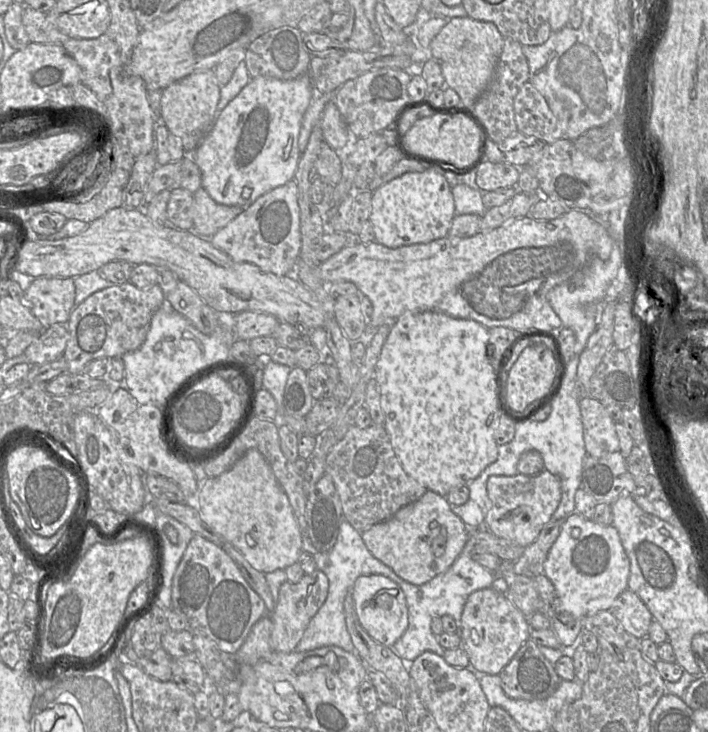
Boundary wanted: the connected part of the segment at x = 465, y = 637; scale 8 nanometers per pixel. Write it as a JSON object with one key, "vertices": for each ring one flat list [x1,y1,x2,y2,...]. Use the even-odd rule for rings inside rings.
{"vertices":[[485,588,469,595,459,622,461,647,469,663,479,672,499,675,521,646,530,639,529,617,513,604,507,594]]}

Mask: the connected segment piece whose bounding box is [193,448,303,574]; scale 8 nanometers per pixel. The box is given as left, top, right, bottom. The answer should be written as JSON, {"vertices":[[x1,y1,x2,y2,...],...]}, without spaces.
{"vertices":[[257,449,247,450,221,475,207,478,193,500,201,519,235,546,254,569,266,574,298,562,303,549,297,520,286,493]]}

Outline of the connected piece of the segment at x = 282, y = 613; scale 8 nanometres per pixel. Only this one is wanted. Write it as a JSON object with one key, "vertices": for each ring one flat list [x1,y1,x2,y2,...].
{"vertices":[[320,570,304,574,297,583,285,581,279,589,274,610,269,613,273,622,270,647,274,652,289,653,296,650,311,619,318,612,328,595,329,580]]}

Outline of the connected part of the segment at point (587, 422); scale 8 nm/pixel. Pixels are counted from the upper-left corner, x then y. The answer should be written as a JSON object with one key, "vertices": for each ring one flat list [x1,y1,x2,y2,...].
{"vertices":[[583,396,579,405,587,455,599,458,620,451,615,422,605,406,590,396]]}

